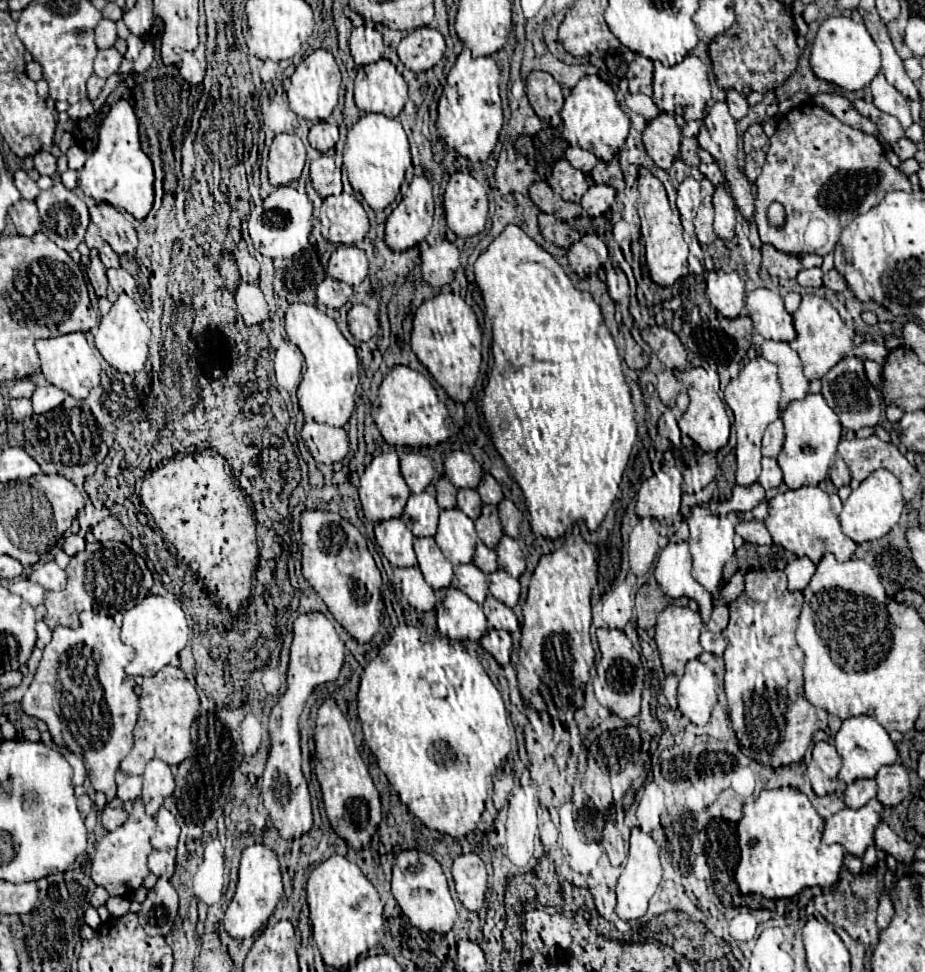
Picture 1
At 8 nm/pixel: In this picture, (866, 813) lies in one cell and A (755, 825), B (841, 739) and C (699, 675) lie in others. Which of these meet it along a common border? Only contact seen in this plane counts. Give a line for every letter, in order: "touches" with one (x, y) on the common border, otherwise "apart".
A: touches (834, 842)
B: apart
C: apart

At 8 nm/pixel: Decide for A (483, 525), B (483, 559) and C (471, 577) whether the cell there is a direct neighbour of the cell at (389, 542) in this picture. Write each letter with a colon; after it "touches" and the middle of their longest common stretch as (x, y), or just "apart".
A: apart
B: apart
C: apart

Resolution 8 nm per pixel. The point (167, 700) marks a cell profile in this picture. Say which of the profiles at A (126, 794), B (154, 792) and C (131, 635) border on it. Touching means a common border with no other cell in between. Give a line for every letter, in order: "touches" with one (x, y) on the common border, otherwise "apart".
A: touches (129, 774)
B: touches (158, 759)
C: touches (160, 670)

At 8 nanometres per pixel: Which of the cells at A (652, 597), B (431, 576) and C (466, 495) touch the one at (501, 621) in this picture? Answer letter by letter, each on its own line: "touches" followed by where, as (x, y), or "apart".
A: apart
B: apart
C: apart

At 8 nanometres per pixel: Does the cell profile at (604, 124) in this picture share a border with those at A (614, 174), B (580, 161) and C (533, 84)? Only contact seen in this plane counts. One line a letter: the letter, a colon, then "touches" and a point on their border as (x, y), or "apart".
A: touches (607, 161)
B: touches (586, 148)
C: touches (560, 113)

